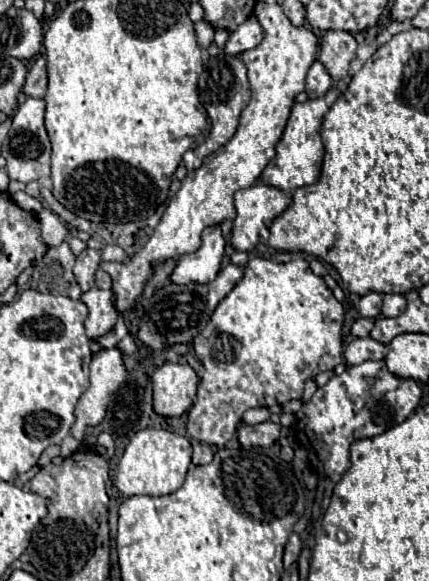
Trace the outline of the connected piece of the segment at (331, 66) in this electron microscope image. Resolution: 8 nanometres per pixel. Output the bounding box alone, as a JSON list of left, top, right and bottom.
[318,31,356,81]

